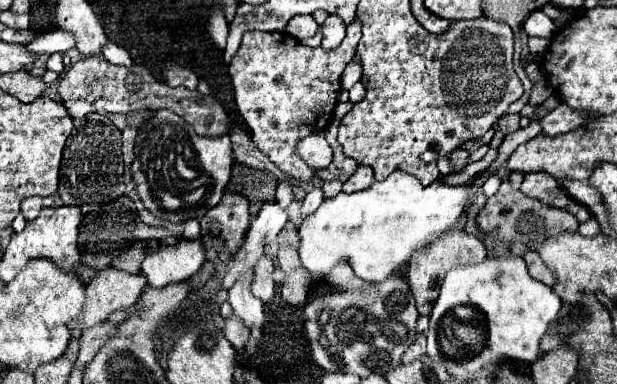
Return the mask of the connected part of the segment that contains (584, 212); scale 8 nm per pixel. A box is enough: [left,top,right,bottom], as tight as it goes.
[520,172,590,222]

